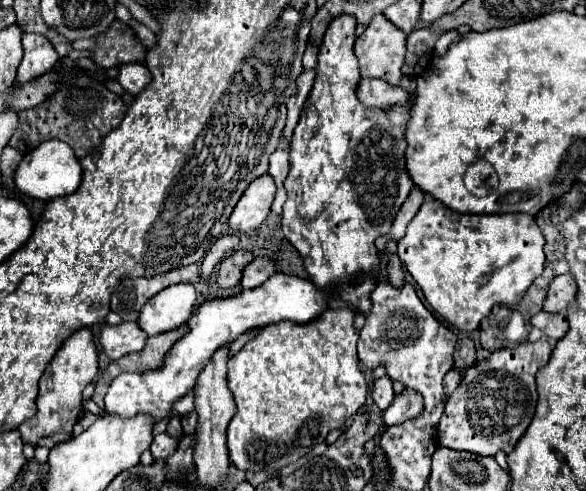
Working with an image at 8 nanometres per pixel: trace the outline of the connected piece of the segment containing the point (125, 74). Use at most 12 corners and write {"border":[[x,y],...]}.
{"border":[[140,63],[120,67],[118,83],[138,95],[152,79]]}

